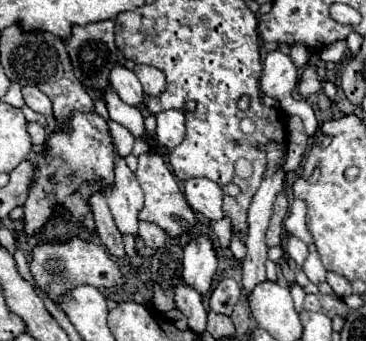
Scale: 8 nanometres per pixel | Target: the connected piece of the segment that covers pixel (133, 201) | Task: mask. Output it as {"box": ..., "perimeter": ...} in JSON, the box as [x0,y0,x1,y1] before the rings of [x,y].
{"box":[104,153,144,237],"perimeter":[[[116,153],[116,179],[110,189],[104,191],[116,227],[122,235],[138,237],[138,213],[144,207],[144,193],[136,181],[136,175],[126,167],[124,159]]]}

